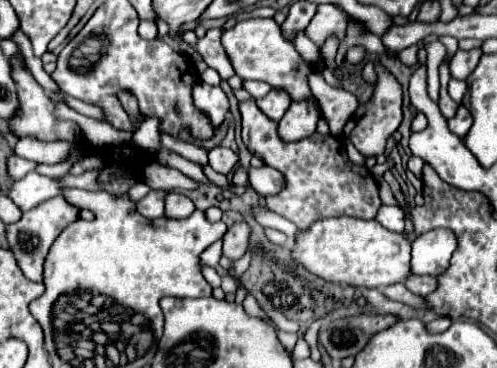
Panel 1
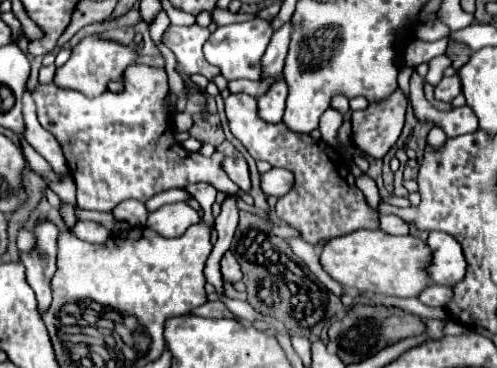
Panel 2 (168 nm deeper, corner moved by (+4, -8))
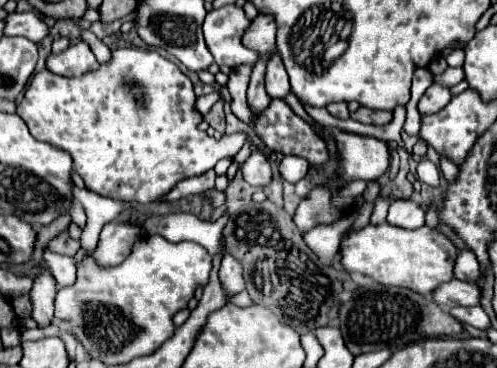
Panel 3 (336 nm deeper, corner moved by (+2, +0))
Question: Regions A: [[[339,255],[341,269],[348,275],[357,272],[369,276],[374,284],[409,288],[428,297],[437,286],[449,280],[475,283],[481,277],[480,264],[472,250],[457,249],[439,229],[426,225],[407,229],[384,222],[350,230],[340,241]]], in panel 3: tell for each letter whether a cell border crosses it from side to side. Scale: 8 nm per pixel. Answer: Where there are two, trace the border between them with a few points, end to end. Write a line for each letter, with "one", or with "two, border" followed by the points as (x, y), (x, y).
A: two, border (457, 249), (452, 268), (453, 278)

